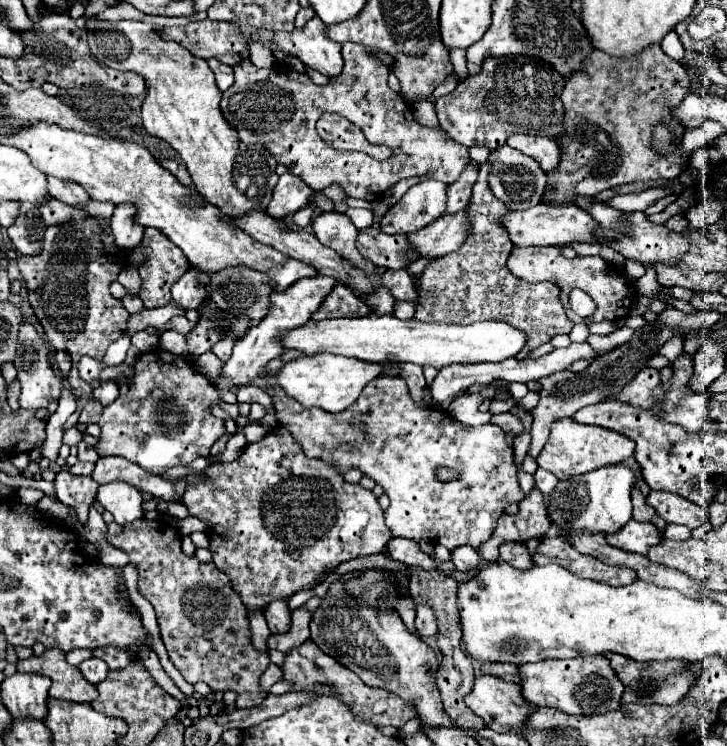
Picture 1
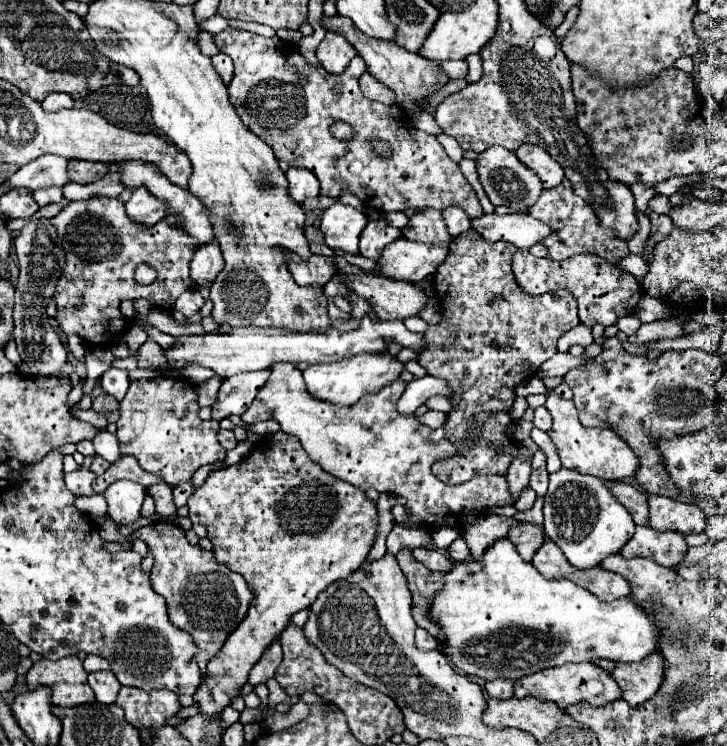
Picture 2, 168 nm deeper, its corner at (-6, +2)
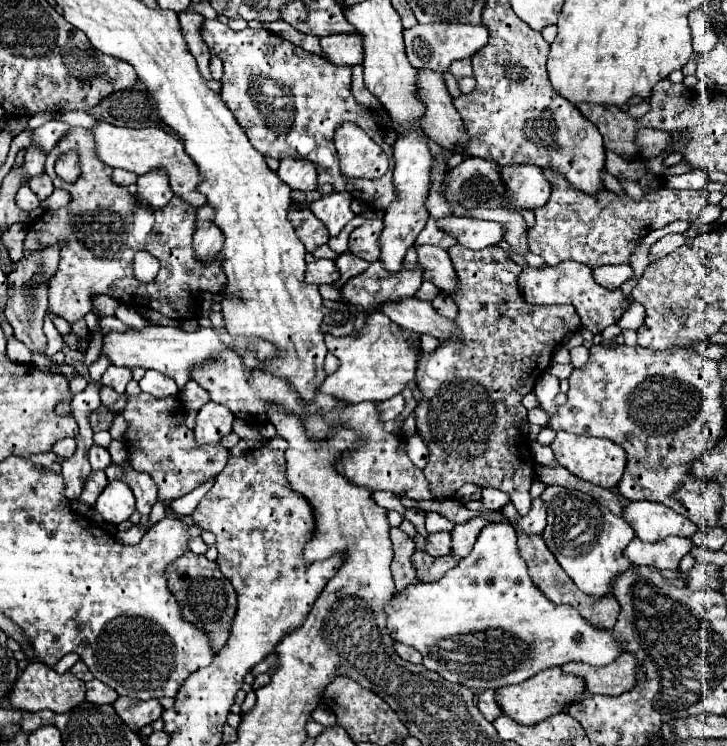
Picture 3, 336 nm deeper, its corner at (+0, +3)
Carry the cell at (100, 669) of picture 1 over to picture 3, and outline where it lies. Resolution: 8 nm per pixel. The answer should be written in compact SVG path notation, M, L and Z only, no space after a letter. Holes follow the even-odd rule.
M91 680L87 682L87 700L93 704L113 704L119 698L119 694L115 690L111 690L109 686L105 686L99 680Z

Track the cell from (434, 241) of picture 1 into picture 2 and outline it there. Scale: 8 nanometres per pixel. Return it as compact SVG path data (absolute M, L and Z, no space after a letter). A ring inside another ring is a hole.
M401 237L387 245L375 271L397 281L421 281L435 273L435 267L441 265L447 255L447 245L423 245Z

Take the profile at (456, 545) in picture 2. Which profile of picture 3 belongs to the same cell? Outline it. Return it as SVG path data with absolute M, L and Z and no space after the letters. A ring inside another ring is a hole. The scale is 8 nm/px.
M433 532L427 536L427 554L445 556L451 552L451 534L449 532Z

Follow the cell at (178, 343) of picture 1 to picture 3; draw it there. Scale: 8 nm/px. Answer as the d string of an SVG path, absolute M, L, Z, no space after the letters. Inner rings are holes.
M121 304L117 310L115 310L115 316L123 322L123 324L127 324L129 328L145 328L149 322L141 316L141 314L137 314L133 308L129 308L129 306L125 306L125 304Z

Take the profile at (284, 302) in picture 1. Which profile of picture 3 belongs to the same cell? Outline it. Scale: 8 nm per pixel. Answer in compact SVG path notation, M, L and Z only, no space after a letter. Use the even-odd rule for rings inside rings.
M207 402L195 420L195 444L205 446L205 444L219 444L227 434L231 434L231 424L233 424L233 414L229 408L217 404L217 402Z

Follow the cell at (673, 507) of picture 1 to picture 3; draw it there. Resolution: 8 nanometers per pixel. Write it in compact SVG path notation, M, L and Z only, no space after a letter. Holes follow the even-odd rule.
M629 502L621 518L635 530L635 536L643 542L659 542L667 536L691 538L697 526L683 514L667 508L659 502Z

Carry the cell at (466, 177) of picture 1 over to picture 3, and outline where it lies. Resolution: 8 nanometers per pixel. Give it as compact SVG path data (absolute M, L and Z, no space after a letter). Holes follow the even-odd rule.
M429 218L429 222L427 222L427 226L421 230L421 234L417 236L417 240L415 240L415 248L417 246L421 246L421 244L433 244L433 246L439 246L439 248L445 248L445 250L449 250L451 246L455 246L457 244L457 240L453 238L453 236L449 236L447 232L441 232L437 226L435 226L435 218Z

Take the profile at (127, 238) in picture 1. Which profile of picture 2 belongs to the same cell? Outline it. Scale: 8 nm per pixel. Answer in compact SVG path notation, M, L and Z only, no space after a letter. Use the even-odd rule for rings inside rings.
M137 189L133 191L131 199L125 203L125 211L127 211L127 217L133 219L137 225L141 225L143 229L149 229L163 219L165 203L151 197L147 189Z

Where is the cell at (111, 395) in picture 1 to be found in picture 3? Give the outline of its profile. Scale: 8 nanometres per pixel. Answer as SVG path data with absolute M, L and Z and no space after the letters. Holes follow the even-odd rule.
M109 366L107 372L101 378L103 386L111 386L117 394L125 392L125 386L133 378L133 372L129 368L119 368L119 366Z

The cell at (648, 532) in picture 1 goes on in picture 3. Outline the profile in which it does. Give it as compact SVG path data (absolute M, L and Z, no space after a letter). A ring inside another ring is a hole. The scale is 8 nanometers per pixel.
M669 536L661 542L649 544L649 542L641 542L639 538L635 538L627 548L625 548L625 556L637 564L637 566L651 566L651 568L669 568L669 570L677 570L681 558L693 548L691 538L679 538L679 536Z

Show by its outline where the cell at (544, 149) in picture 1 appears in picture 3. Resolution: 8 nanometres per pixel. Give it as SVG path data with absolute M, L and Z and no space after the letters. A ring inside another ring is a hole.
M509 166L501 168L501 180L507 188L505 204L511 208L541 208L549 200L551 186L537 166Z

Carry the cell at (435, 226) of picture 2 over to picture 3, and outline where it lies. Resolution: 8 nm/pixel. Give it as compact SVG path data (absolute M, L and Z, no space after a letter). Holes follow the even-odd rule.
M427 244L419 246L417 254L419 254L419 268L423 270L423 280L433 282L445 294L459 290L457 274L447 250Z

